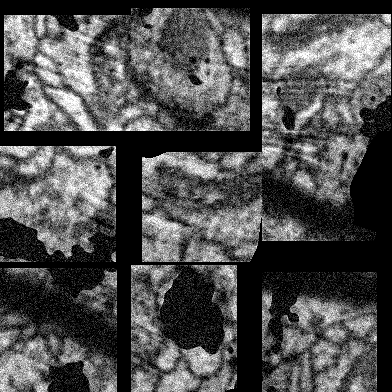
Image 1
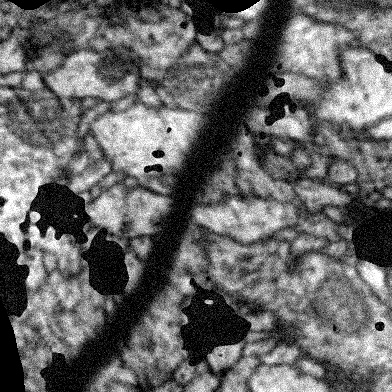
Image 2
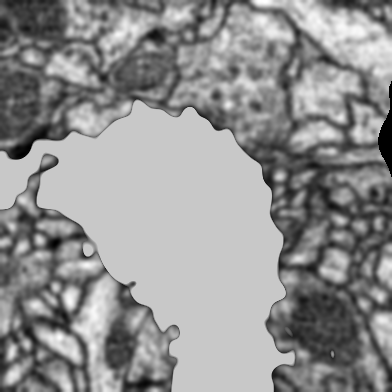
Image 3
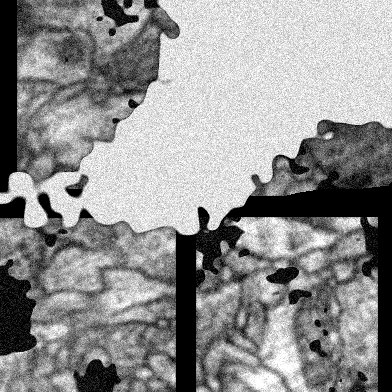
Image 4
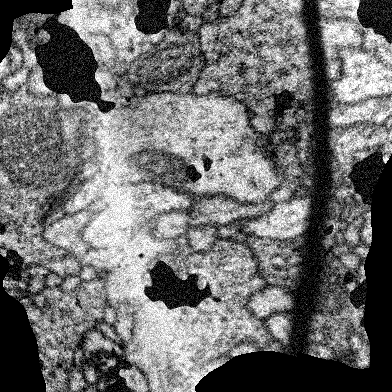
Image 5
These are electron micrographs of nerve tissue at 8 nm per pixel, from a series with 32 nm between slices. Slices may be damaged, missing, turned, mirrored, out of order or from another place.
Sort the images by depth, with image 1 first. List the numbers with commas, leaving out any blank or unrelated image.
1, 2, 4, 5, 3

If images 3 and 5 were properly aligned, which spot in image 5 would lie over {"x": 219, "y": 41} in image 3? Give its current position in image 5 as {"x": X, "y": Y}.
{"x": 241, "y": 19}

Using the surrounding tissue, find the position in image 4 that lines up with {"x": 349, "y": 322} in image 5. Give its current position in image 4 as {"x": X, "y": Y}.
{"x": 363, "y": 138}

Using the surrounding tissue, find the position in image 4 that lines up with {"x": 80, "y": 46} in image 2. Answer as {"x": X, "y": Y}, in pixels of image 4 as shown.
{"x": 42, "y": 21}

